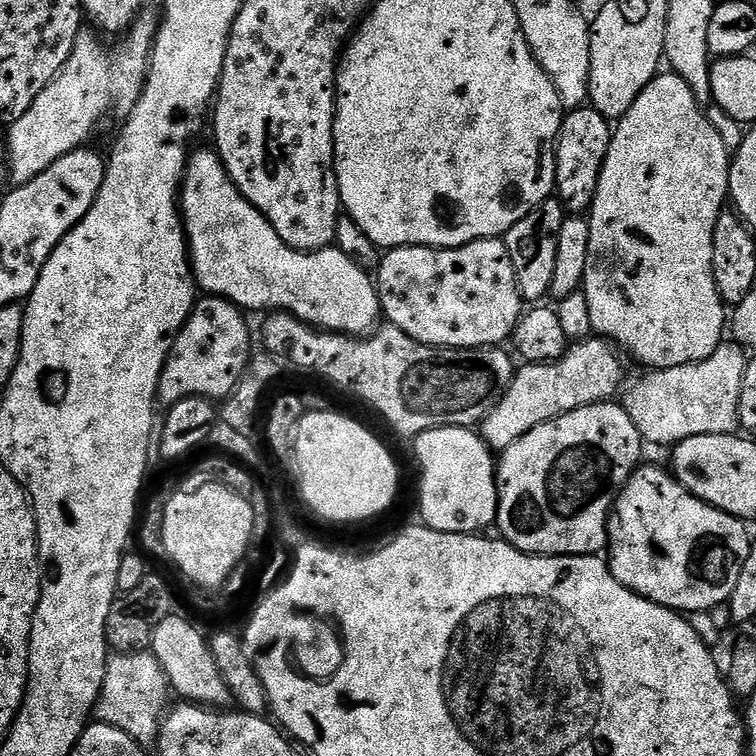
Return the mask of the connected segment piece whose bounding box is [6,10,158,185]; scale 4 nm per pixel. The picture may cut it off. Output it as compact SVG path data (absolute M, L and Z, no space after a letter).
M151 10L141 12L132 21L117 48L107 48L95 31L81 31L74 42L74 50L70 50L70 58L66 58L66 66L62 66L50 86L34 98L34 106L30 106L22 118L11 121L6 159L13 185L30 182L42 174L46 166L54 166L58 158L70 154L75 148L85 147L91 141L88 139L95 134L96 127L111 112L117 112L120 118L127 117L144 89L157 27L157 13L155 16Z

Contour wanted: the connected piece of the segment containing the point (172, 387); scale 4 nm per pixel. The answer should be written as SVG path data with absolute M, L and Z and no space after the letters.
M205 295L197 299L188 321L176 333L164 363L156 391L159 403L171 406L187 396L201 396L213 402L227 400L254 355L252 332L248 329L247 318L239 306L231 304L222 296Z

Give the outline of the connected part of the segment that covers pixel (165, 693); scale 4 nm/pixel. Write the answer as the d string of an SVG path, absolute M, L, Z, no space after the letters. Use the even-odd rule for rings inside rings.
M151 651L122 652L113 655L108 661L106 678L96 703L94 716L99 723L121 728L140 744L152 746L157 743L160 722L169 707L168 696L170 697L168 679L158 658L153 656Z

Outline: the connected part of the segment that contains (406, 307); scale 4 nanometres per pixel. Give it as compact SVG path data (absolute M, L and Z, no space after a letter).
M500 238L475 240L461 248L393 248L383 253L380 267L374 276L374 283L380 294L380 307L387 323L393 324L410 338L435 348L494 348L503 345L505 342L511 341L512 334L516 331L521 315L526 308L526 301L518 290L518 278L514 274L514 262L510 258L510 250Z

